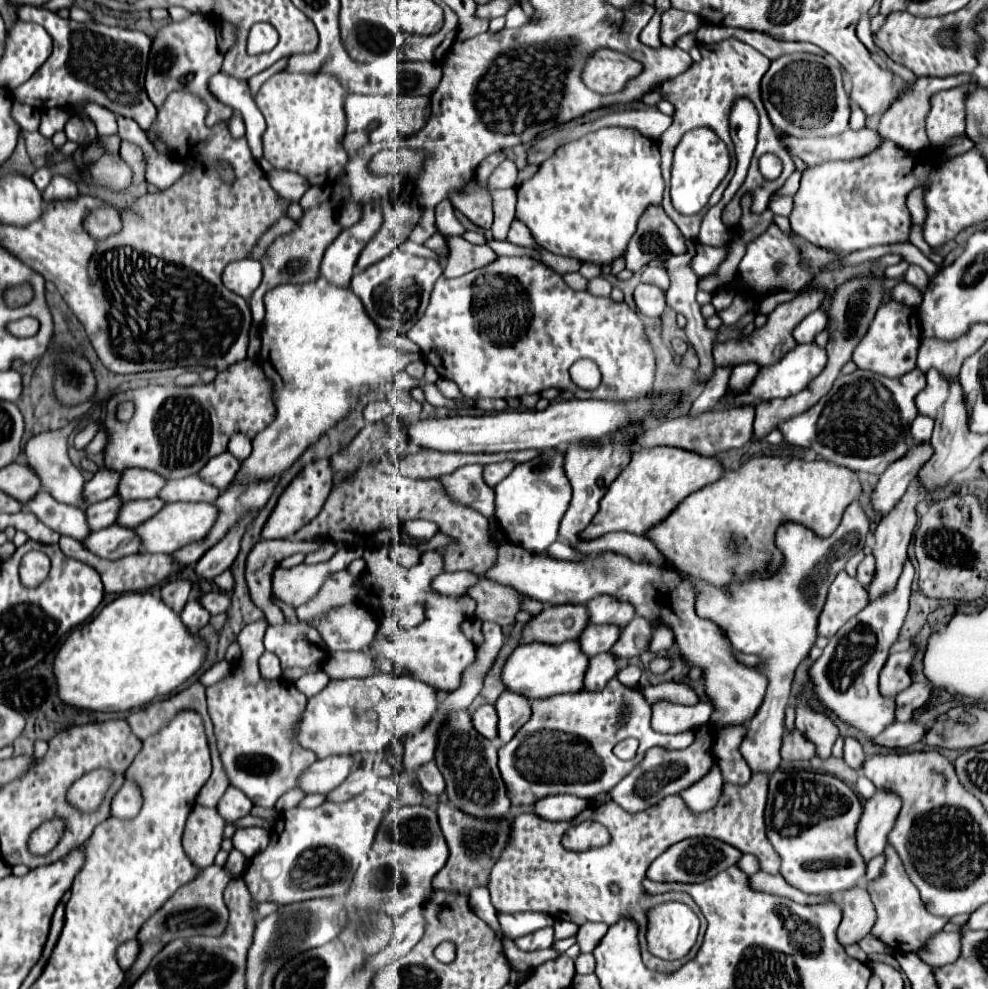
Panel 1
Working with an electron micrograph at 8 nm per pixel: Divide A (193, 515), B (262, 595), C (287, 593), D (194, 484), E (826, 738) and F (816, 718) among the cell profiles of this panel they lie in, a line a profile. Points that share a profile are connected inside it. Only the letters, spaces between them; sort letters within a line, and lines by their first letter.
A
B
C
D
E F

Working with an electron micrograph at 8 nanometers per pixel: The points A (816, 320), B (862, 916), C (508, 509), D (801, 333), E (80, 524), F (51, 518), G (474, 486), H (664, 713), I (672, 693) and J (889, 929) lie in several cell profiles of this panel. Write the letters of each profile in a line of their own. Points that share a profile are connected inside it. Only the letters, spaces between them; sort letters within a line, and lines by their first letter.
A D
B
C
E F
G
H
I
J

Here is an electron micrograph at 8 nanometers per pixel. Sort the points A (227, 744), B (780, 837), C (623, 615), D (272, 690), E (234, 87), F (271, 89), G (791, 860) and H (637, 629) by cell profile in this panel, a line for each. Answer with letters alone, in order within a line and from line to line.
A D
B G
C
E
F
H

